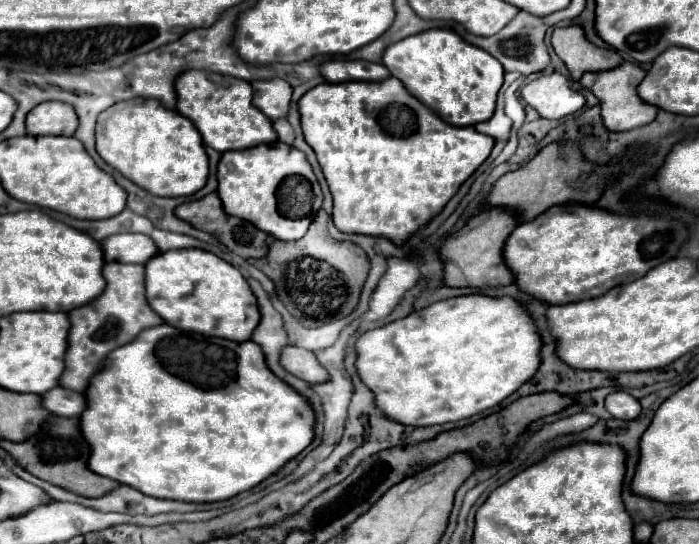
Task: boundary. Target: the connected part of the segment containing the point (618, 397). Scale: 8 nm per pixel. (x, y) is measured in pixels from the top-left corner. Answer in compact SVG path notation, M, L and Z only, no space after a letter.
M612 392L606 398L606 410L620 420L634 420L640 414L640 402L626 392Z

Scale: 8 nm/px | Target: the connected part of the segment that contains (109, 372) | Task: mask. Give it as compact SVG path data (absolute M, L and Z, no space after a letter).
M168 324L142 330L134 342L110 352L84 394L86 410L80 414L80 432L90 446L90 470L154 498L226 500L274 474L314 438L310 404L266 370L262 350L254 342L186 334Z

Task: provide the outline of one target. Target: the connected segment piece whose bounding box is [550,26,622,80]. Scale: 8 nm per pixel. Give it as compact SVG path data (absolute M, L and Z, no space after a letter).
M580 26L556 28L550 42L558 58L566 64L572 80L580 80L584 72L602 72L616 68L622 62L618 52L590 44Z

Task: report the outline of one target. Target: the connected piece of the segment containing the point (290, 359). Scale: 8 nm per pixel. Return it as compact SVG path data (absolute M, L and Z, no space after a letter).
M284 346L280 354L280 364L290 374L314 384L314 382L326 382L326 370L320 366L320 362L314 358L310 350L298 348L298 346Z

